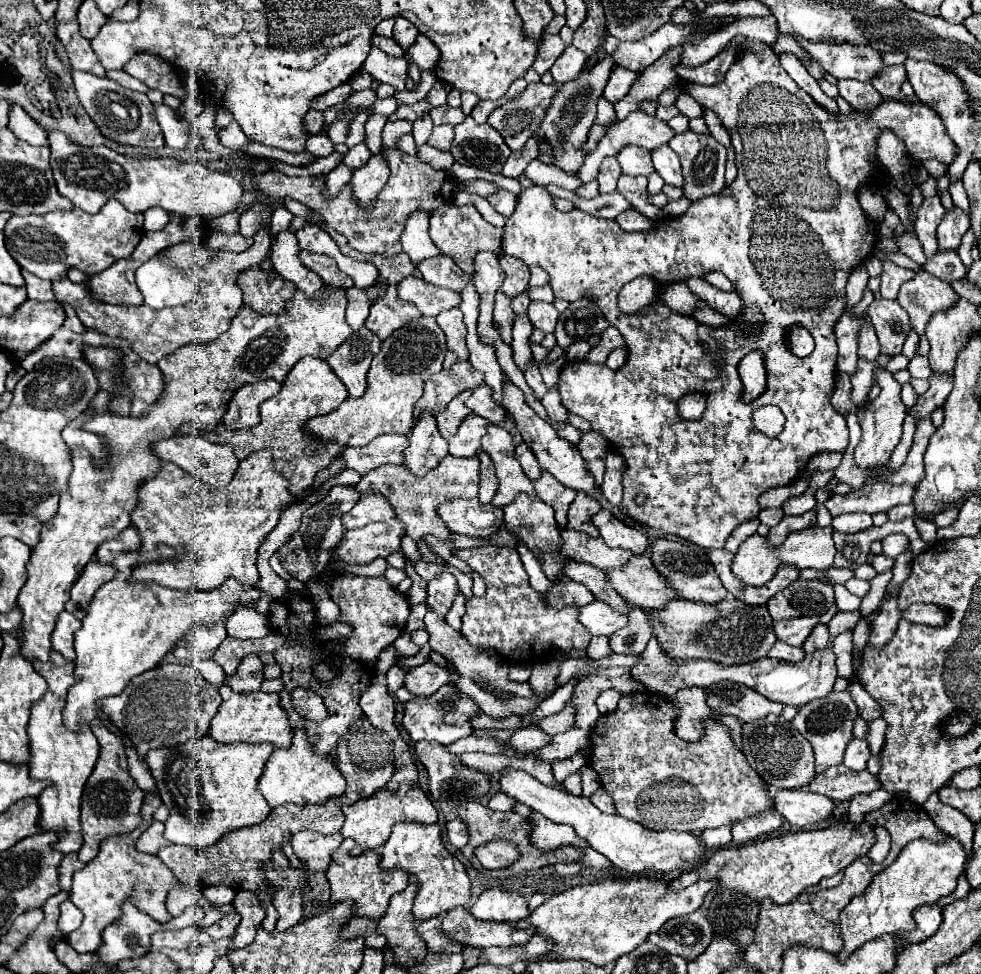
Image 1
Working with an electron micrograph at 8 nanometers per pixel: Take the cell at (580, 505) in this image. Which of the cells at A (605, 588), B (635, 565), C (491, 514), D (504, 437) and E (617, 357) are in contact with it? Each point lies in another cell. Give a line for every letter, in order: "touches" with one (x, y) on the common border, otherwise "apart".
A: apart
B: apart
C: apart
D: apart
E: apart

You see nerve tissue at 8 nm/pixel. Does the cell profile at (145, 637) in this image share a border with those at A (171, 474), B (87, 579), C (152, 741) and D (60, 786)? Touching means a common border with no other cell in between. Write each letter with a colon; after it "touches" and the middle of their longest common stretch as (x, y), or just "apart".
A: touches (183, 589)
B: touches (99, 588)
C: touches (127, 684)
D: touches (66, 703)

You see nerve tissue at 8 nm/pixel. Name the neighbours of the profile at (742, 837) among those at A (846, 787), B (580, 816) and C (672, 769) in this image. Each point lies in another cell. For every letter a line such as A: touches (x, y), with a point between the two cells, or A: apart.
A: apart
B: touches (731, 836)
C: touches (753, 815)

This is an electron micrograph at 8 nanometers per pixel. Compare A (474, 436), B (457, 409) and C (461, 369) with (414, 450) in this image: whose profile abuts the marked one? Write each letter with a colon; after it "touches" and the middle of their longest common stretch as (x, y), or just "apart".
A: touches (448, 445)
B: touches (438, 429)
C: touches (424, 411)

